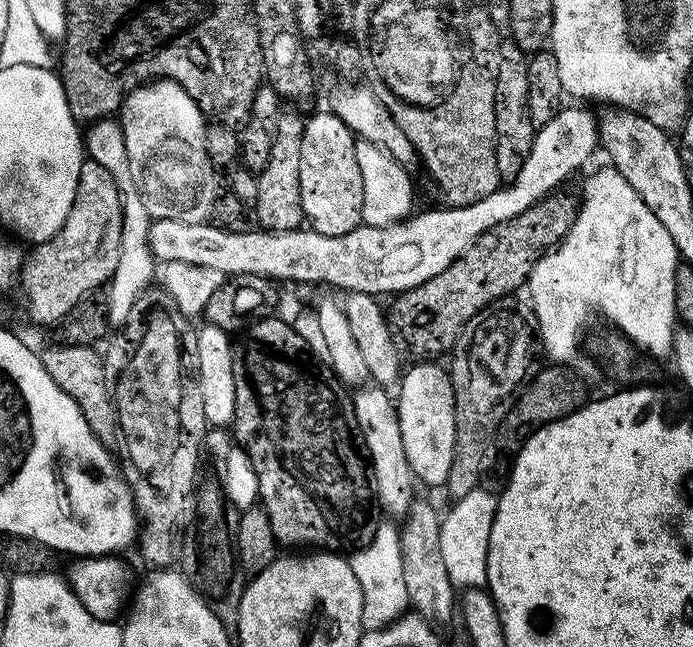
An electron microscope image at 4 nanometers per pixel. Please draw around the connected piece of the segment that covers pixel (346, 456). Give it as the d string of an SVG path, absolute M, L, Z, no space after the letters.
M269 318L258 320L248 325L246 331L235 341L232 350L232 365L234 366L234 418L230 425L231 431L236 431L235 443L247 452L250 462L254 466L254 474L258 478L258 504L266 510L270 518L270 528L274 530L277 545L301 544L304 550L327 550L339 553L340 548L355 550L364 548L371 542L376 533L378 523L378 501L376 498L376 479L372 469L372 459L368 457L366 442L362 430L358 426L358 418L354 414L352 396L349 389L340 383L340 379L331 367L321 357L315 356L306 346L306 338L296 332L291 323L284 320Z

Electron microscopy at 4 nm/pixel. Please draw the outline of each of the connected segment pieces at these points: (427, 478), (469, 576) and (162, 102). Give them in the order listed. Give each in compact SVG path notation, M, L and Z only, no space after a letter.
M416 362L398 381L400 397L394 403L398 414L398 426L402 426L402 446L406 446L406 458L412 467L412 475L424 484L447 485L450 462L454 462L456 441L456 411L454 390L447 367L440 362Z
M483 486L470 490L462 502L443 513L440 521L440 549L442 562L446 562L446 574L457 589L480 590L488 582L488 547L490 546L490 526L494 526L496 496Z
M159 79L158 92L135 90L122 99L118 111L118 123L123 130L126 156L130 167L130 178L138 190L142 206L153 220L172 219L188 224L201 224L215 207L214 175L216 169L206 154L205 130L208 122L199 105L190 98L186 90L176 81Z

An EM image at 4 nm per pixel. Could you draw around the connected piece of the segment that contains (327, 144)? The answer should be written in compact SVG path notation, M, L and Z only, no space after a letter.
M330 110L305 119L301 145L301 191L304 217L311 229L326 236L342 236L363 223L362 173L354 133Z

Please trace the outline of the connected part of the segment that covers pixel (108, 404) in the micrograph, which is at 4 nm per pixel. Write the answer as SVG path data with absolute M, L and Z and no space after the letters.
M60 342L57 348L41 351L39 357L46 374L50 374L50 378L54 378L54 382L62 390L66 390L66 394L70 394L74 402L78 402L78 410L82 410L96 437L104 444L111 445L112 439L117 439L118 436L116 405L110 391L110 376L108 380L107 374L104 373L104 360L96 351L95 347L87 344Z

